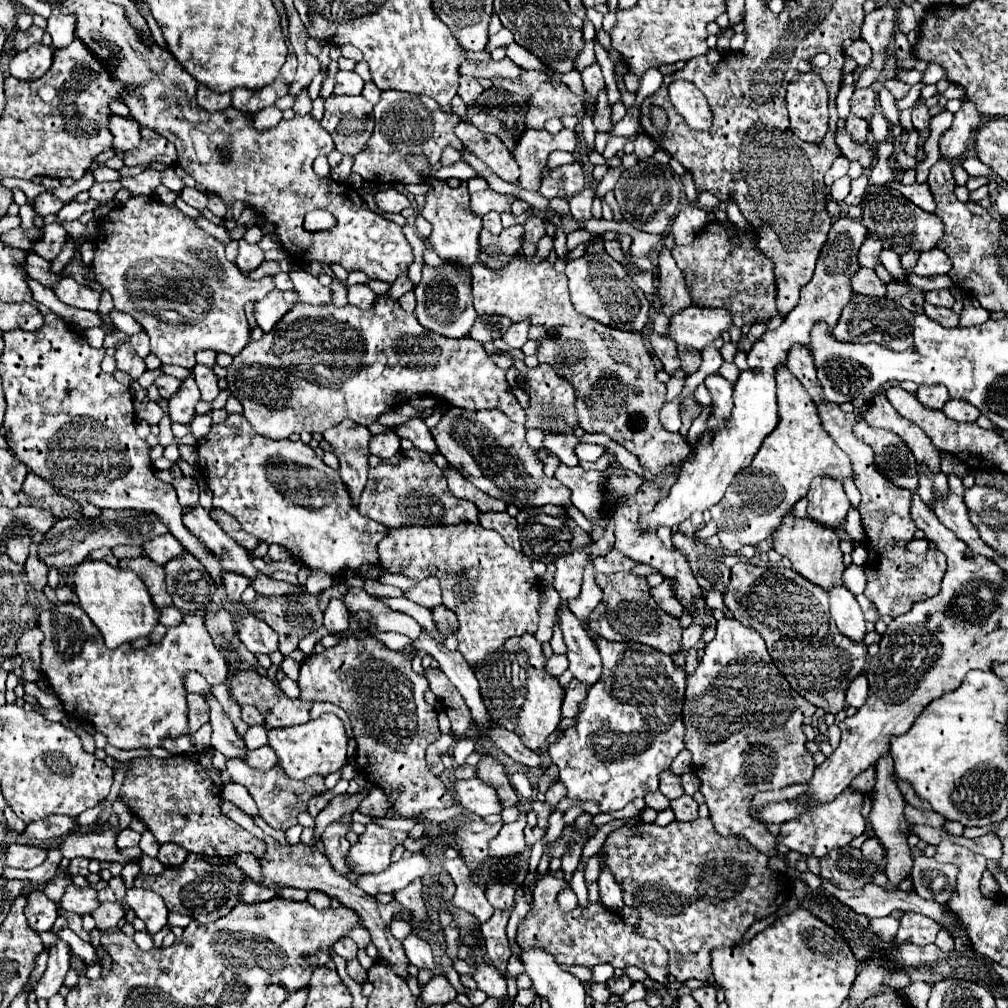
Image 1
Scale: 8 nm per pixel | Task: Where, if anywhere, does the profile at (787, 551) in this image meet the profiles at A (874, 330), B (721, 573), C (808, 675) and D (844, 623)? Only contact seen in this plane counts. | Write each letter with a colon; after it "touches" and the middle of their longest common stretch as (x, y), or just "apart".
A: apart
B: apart
C: touches (809, 579)
D: touches (835, 585)

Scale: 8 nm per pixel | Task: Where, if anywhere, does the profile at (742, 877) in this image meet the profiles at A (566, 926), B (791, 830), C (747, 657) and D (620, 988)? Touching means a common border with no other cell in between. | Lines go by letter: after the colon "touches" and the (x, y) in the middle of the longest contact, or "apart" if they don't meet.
A: touches (657, 942)
B: apart
C: touches (739, 836)
D: apart

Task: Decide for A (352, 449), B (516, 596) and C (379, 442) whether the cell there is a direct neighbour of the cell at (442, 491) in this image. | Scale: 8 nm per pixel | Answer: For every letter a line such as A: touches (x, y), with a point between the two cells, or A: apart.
A: touches (364, 486)
B: touches (435, 525)
C: touches (391, 456)

